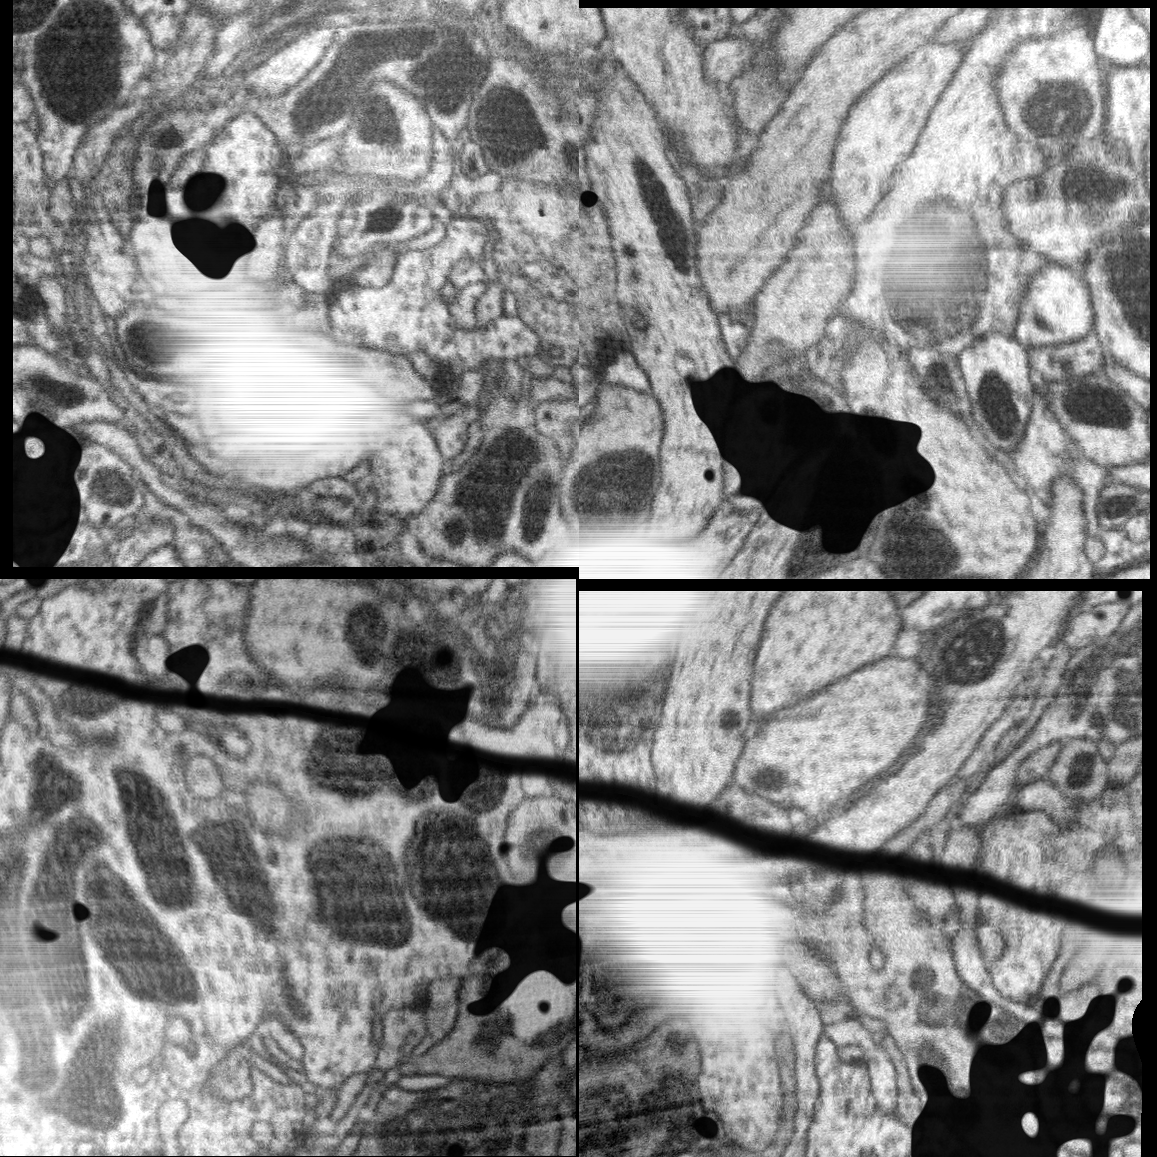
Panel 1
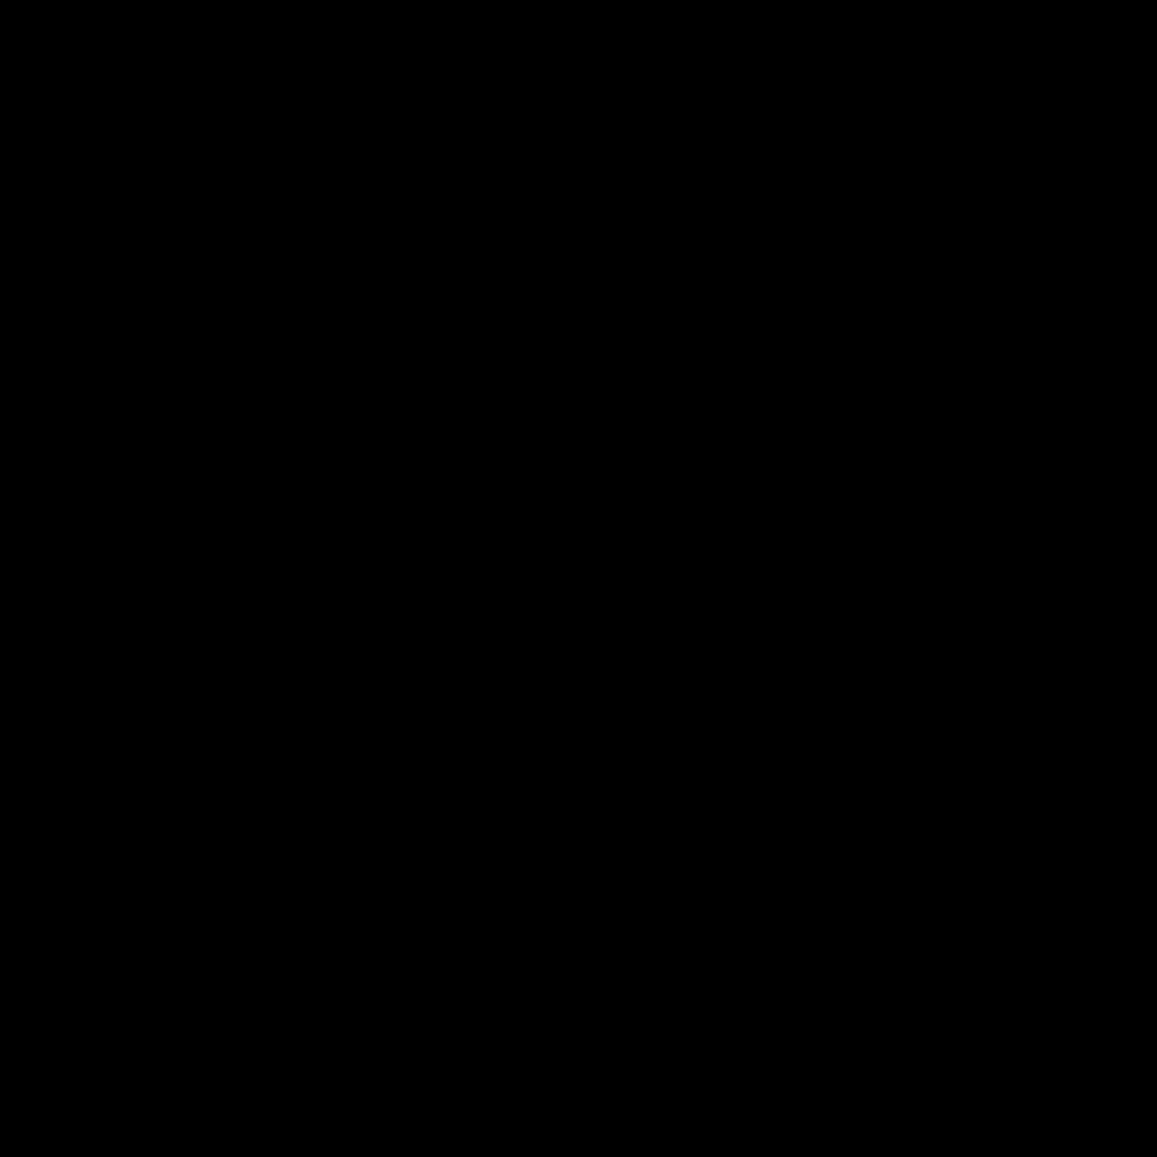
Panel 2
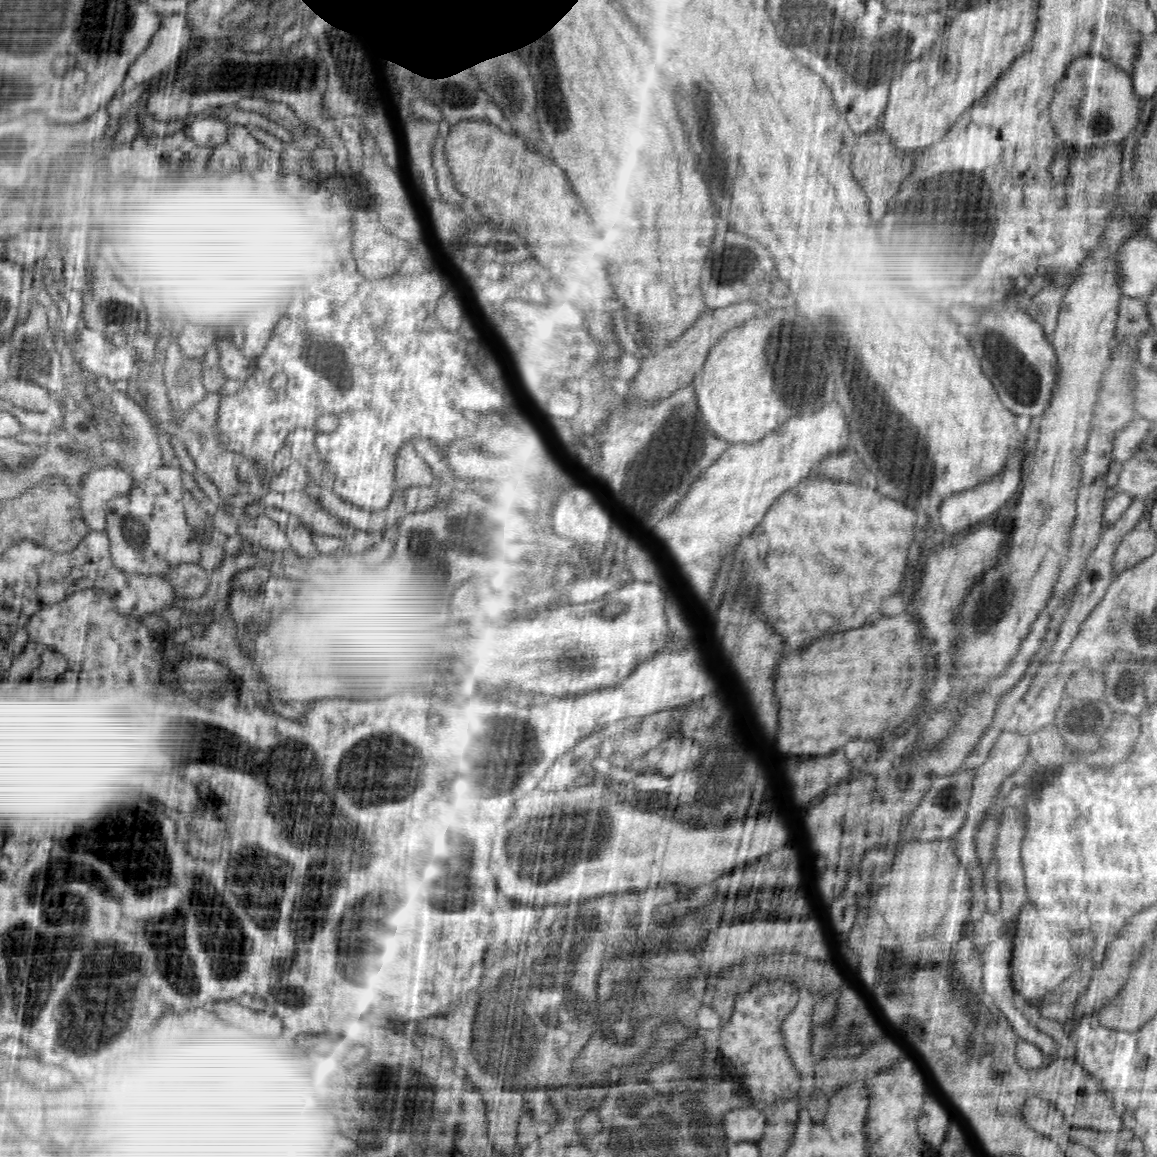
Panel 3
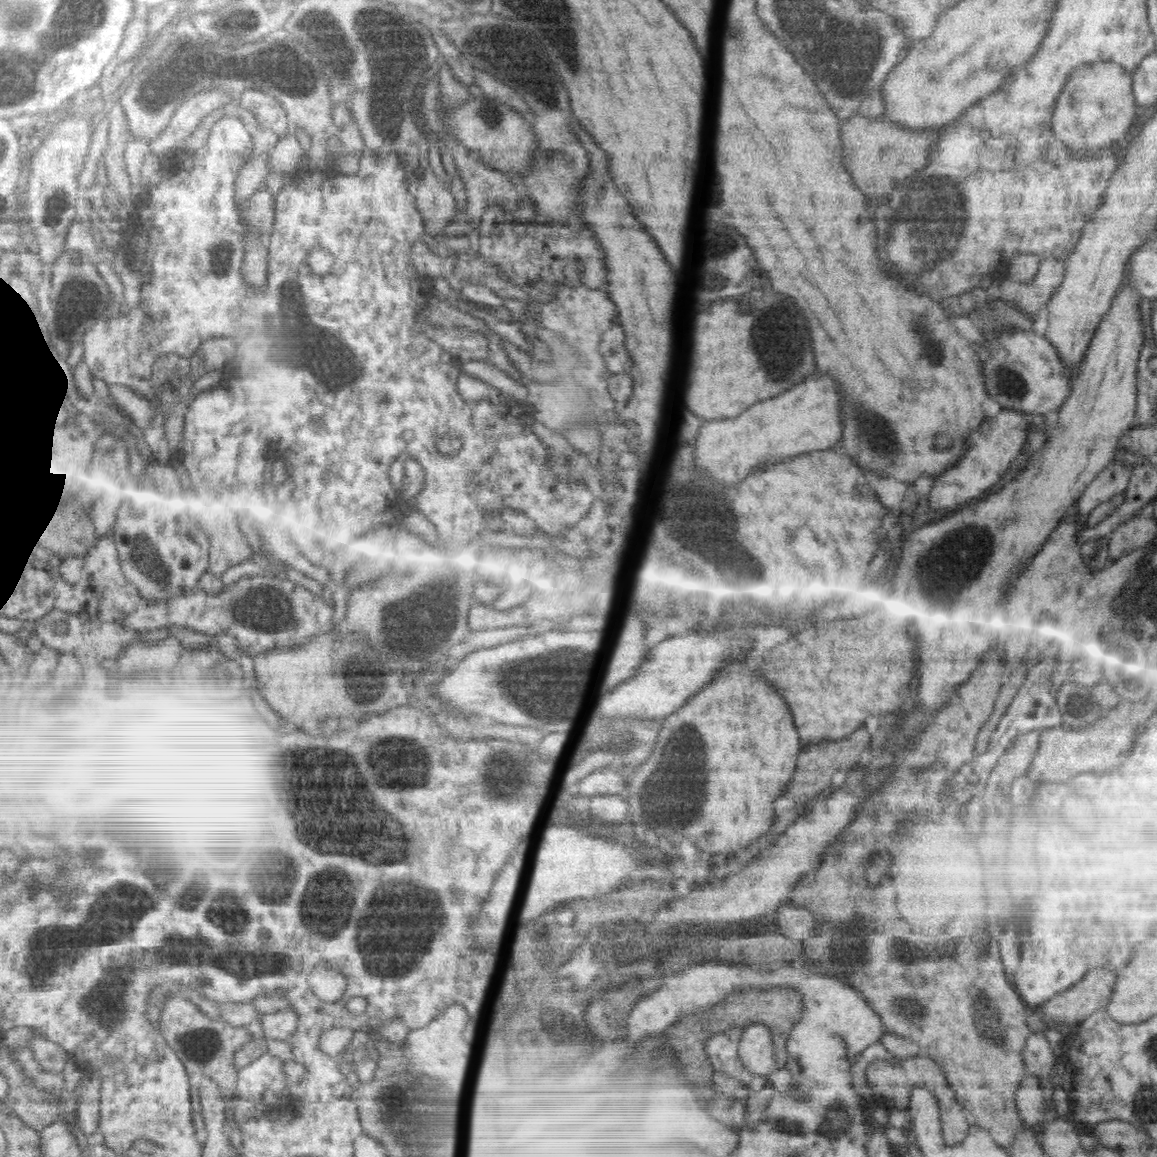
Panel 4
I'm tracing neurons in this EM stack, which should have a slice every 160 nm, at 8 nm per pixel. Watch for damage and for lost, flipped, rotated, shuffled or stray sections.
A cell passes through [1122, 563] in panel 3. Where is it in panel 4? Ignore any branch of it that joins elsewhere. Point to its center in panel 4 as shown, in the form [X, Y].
[1139, 531]

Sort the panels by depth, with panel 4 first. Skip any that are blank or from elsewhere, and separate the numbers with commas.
4, 3, 1

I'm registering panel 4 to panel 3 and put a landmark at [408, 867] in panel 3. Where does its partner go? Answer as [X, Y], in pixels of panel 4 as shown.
[419, 867]

